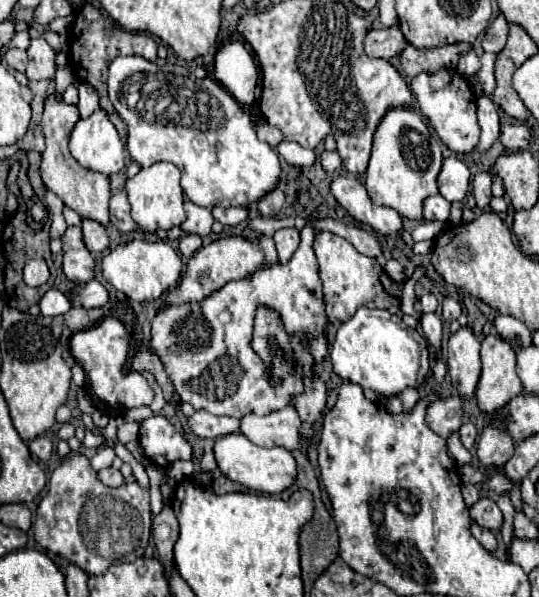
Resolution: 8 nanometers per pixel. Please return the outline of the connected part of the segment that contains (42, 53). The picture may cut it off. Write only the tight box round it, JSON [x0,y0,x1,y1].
[26,39,54,79]

